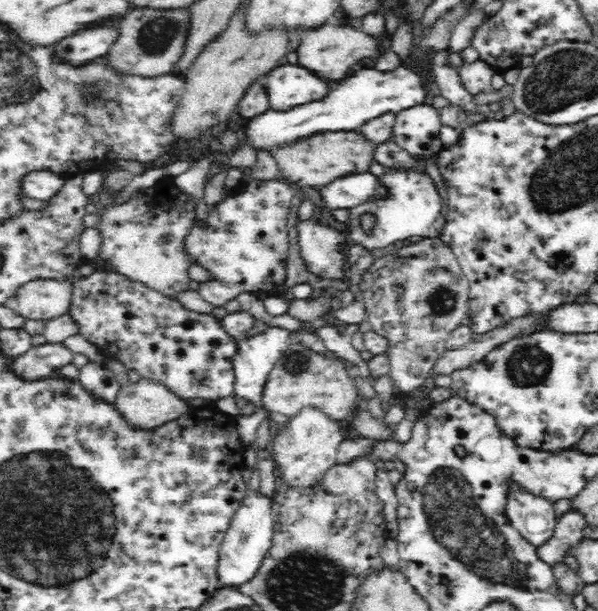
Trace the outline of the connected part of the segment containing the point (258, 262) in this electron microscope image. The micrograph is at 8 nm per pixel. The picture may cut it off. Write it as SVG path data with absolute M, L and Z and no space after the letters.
M277 179L251 180L245 185L245 192L210 206L207 228L200 228L195 222L186 239L194 263L207 267L213 273L213 280L203 282L198 290L201 297L213 306L223 307L242 290L271 292L275 286L284 284L287 278L285 259L289 240L285 223L289 202L297 190Z

